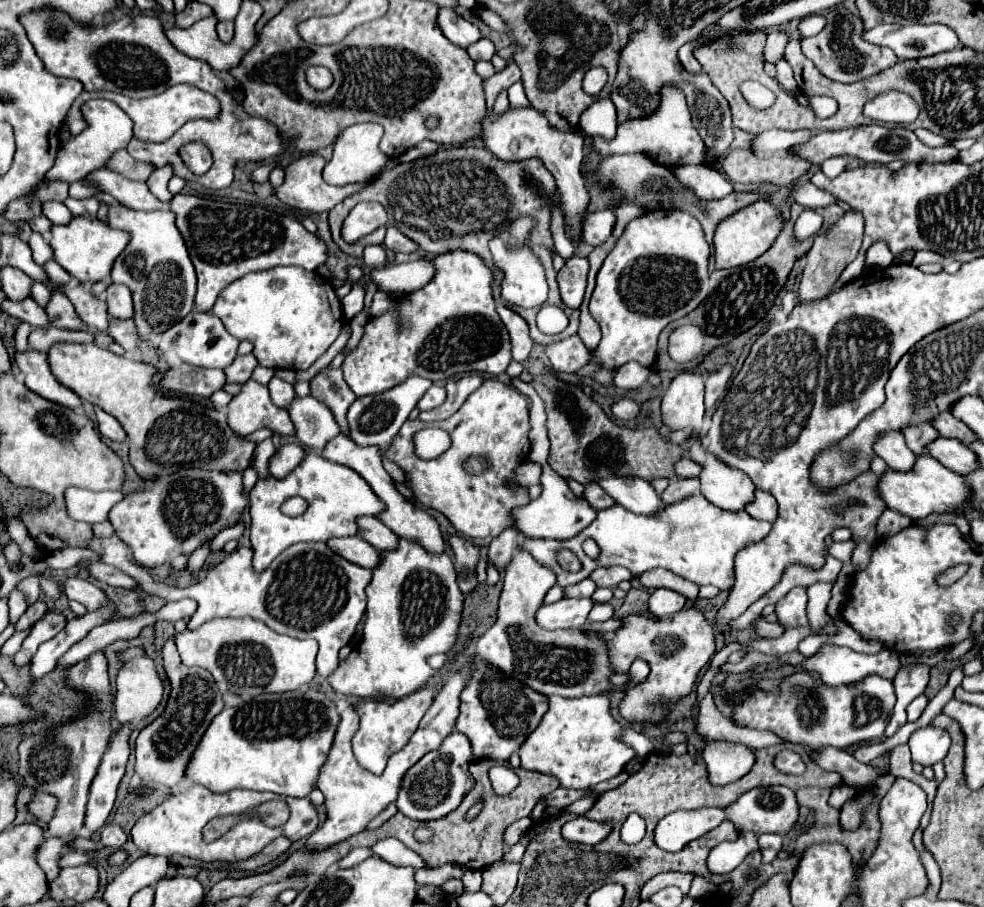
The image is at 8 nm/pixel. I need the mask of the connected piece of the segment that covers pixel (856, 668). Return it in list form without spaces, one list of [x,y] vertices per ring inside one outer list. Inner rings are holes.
[[[822,646],[812,658],[802,662],[802,668],[816,672],[828,686],[840,686],[860,682],[868,674],[878,674],[892,680],[900,664],[896,660],[896,652],[888,648],[874,656],[864,656],[862,652],[854,652],[850,648]]]

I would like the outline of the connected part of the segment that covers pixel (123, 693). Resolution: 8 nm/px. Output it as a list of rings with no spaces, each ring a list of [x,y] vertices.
[[[142,656],[126,662],[116,678],[116,720],[120,724],[150,716],[162,702],[164,682],[152,658]]]

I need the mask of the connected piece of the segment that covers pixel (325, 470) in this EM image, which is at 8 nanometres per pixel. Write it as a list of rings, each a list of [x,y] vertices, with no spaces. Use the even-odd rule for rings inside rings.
[[[312,450],[306,454],[304,462],[286,478],[260,480],[250,490],[250,544],[254,550],[254,570],[262,572],[264,568],[268,568],[280,552],[284,552],[296,542],[326,542],[330,538],[356,536],[356,520],[360,516],[378,516],[380,512],[384,512],[382,500],[372,492],[372,488],[358,472],[342,464],[334,464],[326,460],[320,452]],[[292,496],[302,496],[308,502],[308,510],[302,516],[290,518],[282,514],[282,502]]]

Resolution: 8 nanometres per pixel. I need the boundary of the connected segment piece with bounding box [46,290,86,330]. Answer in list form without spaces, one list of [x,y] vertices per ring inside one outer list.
[[[52,290],[52,300],[46,306],[46,314],[50,316],[50,322],[56,328],[86,330],[86,324],[82,324],[82,320],[74,312],[74,306],[70,304],[70,300],[62,292],[58,292],[58,290]]]

